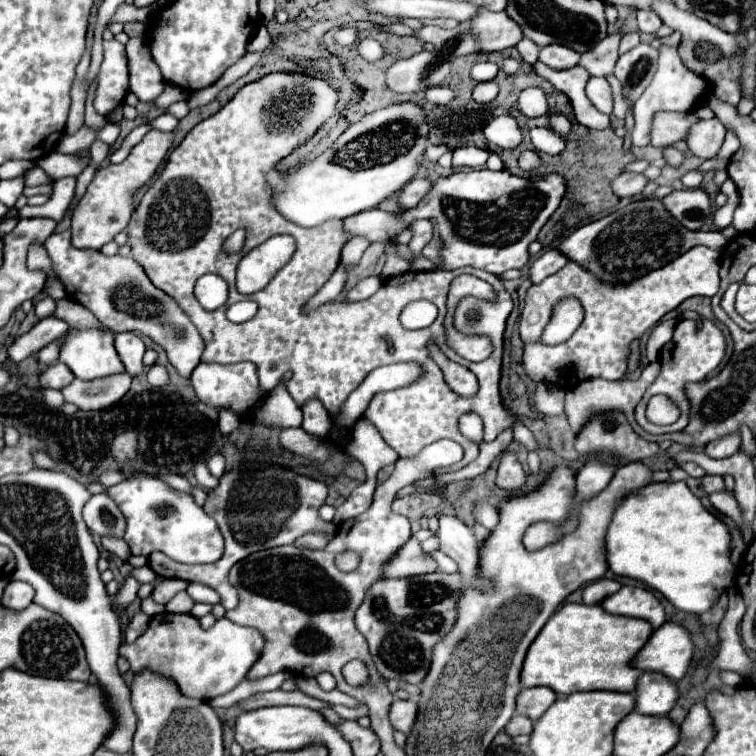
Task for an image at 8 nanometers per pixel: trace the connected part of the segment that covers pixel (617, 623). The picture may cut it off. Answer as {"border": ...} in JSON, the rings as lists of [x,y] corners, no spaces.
{"border":[[[566,603],[548,619],[528,647],[520,683],[522,687],[552,687],[556,695],[600,689],[632,691],[640,671],[632,669],[630,661],[648,641],[650,633],[650,623],[642,619],[610,615],[600,605]]]}

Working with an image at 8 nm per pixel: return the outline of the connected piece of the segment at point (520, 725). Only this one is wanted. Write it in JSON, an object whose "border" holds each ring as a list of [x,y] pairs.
{"border":[[[514,715],[514,717],[510,719],[510,723],[506,725],[504,731],[506,731],[510,737],[522,735],[522,733],[530,735],[530,731],[532,731],[532,721],[530,721],[526,715]]]}

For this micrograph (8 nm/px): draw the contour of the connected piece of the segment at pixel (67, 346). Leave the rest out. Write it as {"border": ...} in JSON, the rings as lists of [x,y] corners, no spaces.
{"border":[[[68,329],[68,335],[62,339],[60,361],[82,381],[124,373],[124,365],[114,349],[114,335],[100,329]]]}

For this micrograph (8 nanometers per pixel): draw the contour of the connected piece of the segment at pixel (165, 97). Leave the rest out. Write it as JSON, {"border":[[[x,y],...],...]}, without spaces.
{"border":[[[166,85],[164,93],[156,99],[156,107],[162,107],[162,109],[168,109],[174,101],[180,101],[180,99],[188,99],[188,93],[182,89],[182,87],[174,87],[174,85]]]}

